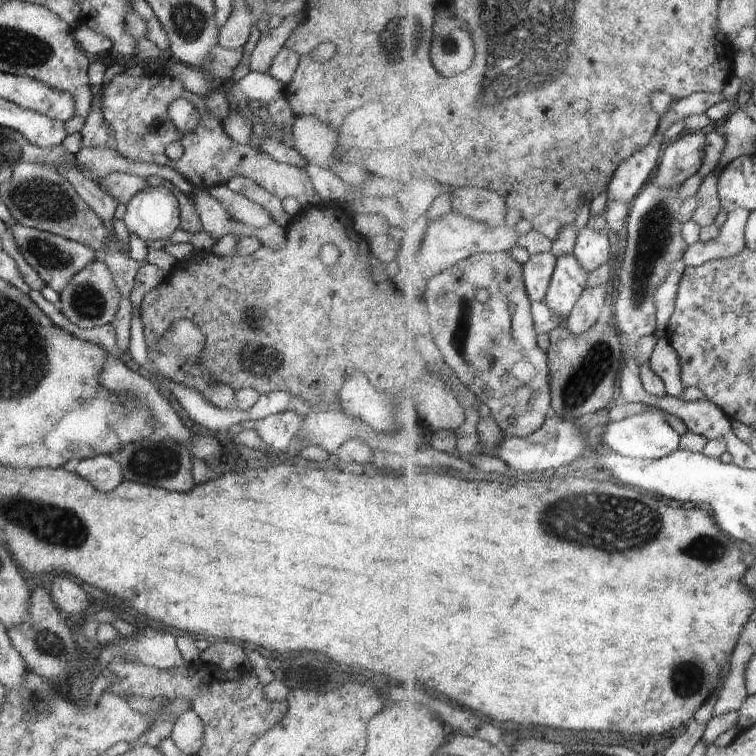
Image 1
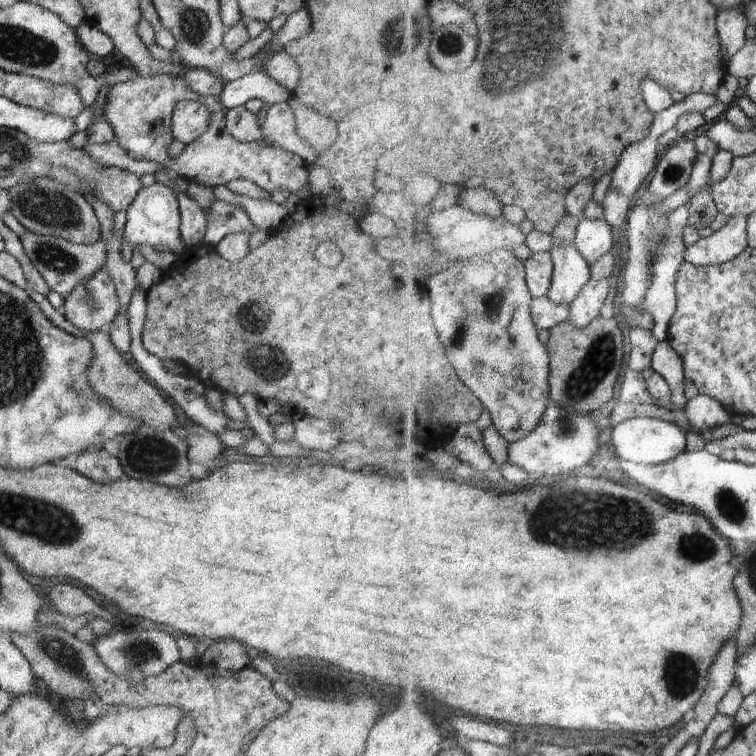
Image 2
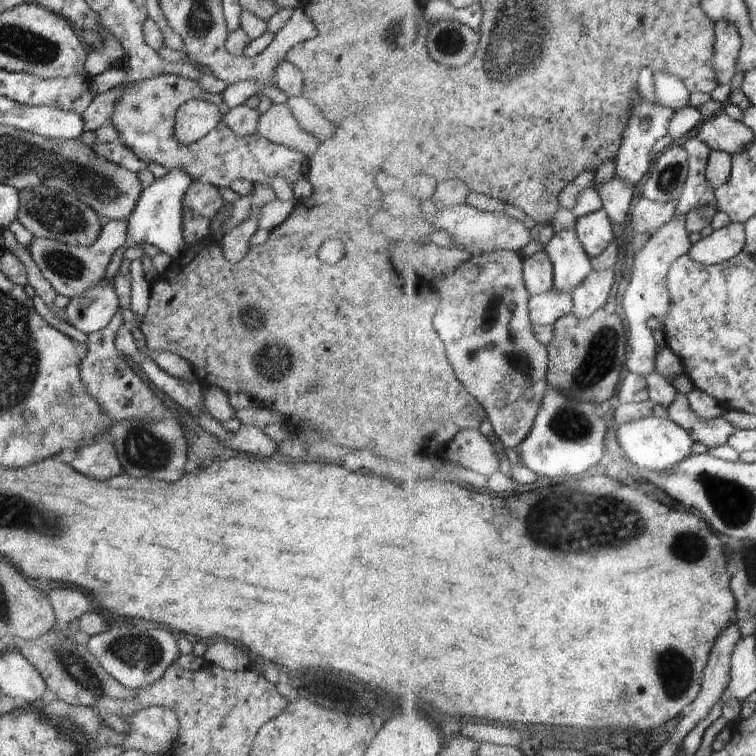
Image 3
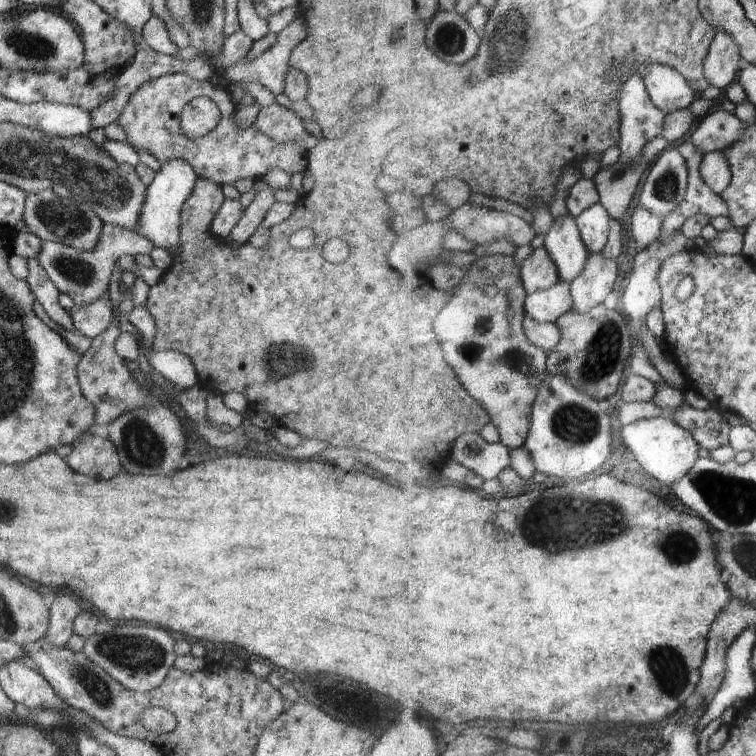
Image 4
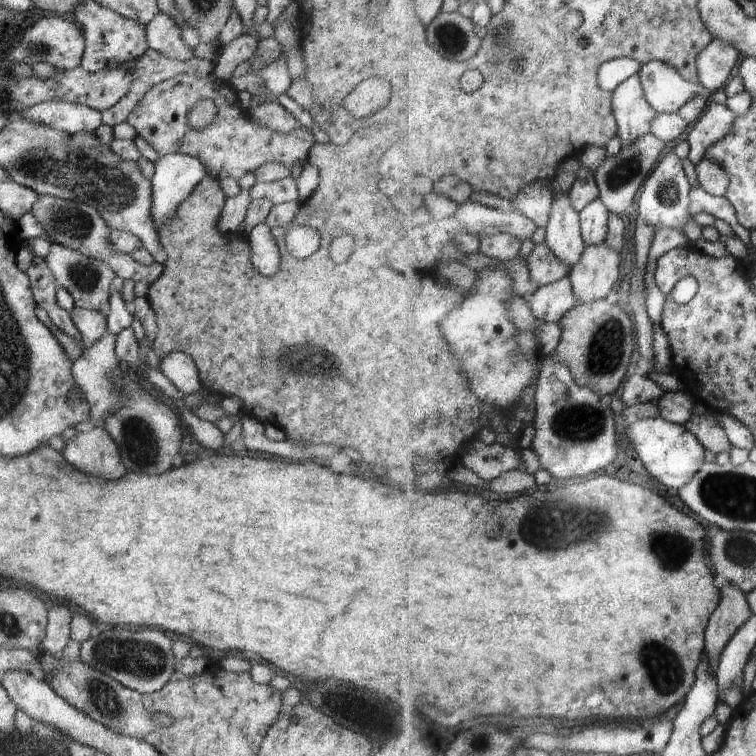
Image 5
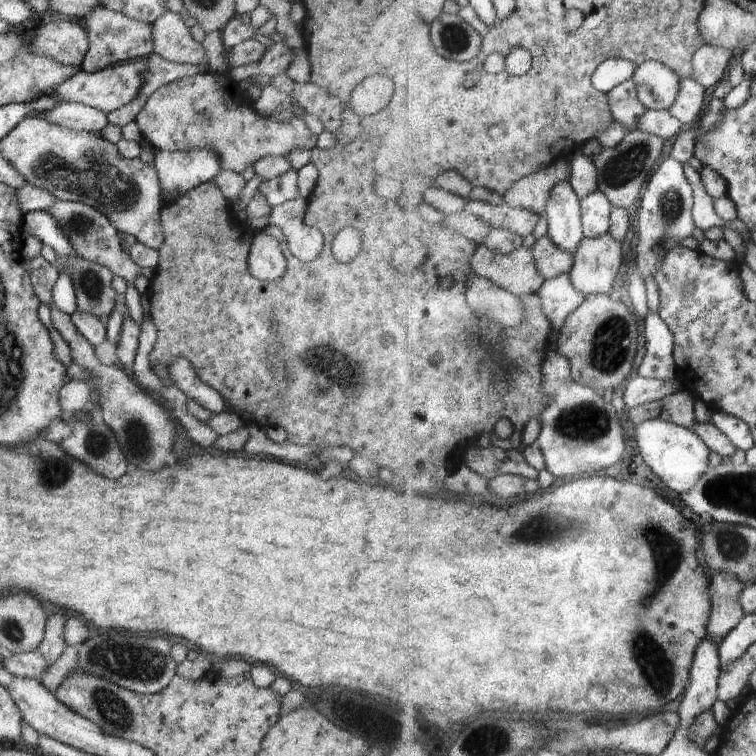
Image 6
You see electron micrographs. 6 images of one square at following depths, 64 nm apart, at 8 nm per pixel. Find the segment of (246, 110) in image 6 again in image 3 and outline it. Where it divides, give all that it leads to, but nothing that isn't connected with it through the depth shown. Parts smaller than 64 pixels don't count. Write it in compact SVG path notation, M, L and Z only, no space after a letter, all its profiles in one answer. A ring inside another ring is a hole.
M162 75L141 80L137 83L128 83L123 90L121 99L113 108L110 124L118 131L119 141L126 146L126 148L130 148L130 150L145 163L156 162L156 164L161 164L171 171L174 169L183 169L194 181L214 185L218 188L229 187L232 182L238 179L250 181L254 185L268 185L270 187L274 177L284 177L293 188L297 180L307 178L309 160L301 152L274 144L266 140L266 138L258 132L245 137L236 136L223 121L223 116L228 114L230 109L231 108L228 108L223 101L222 95L206 93L199 87L199 84L196 84L195 80L174 75ZM194 99L214 103L221 112L222 121L210 130L204 138L192 144L183 145L181 142L178 142L174 136L175 114L184 101L191 101Z

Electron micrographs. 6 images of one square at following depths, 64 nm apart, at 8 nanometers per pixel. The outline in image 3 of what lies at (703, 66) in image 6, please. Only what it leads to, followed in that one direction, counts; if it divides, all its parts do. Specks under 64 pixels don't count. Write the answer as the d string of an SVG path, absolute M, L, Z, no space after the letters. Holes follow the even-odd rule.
M717 21L715 67L719 84L730 83L730 80L739 72L742 49L743 38L740 27L734 21Z

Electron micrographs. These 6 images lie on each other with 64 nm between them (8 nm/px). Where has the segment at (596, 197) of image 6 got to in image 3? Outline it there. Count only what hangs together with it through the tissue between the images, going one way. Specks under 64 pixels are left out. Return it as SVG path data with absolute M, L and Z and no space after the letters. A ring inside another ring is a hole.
M604 208L588 216L580 217L576 226L580 240L591 259L599 257L614 244L618 229Z

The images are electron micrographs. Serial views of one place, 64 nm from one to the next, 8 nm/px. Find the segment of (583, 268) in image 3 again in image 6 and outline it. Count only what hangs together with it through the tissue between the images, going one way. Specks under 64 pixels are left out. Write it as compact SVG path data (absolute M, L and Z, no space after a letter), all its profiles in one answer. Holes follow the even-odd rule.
M571 181L558 182L546 214L549 223L548 234L554 244L577 256L587 236L583 224L582 201Z

